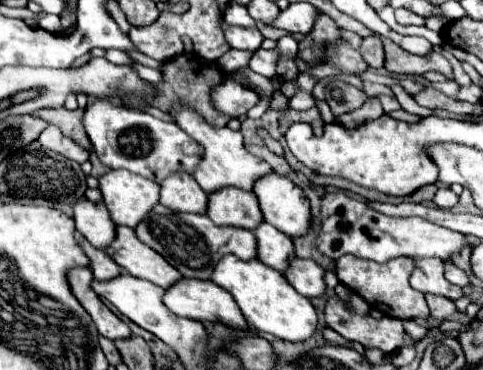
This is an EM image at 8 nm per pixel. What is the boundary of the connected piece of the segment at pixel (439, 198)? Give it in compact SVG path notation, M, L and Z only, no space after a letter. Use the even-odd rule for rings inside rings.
M439 189L433 203L437 207L441 207L441 209L451 209L451 207L455 207L459 203L459 197L451 189Z

